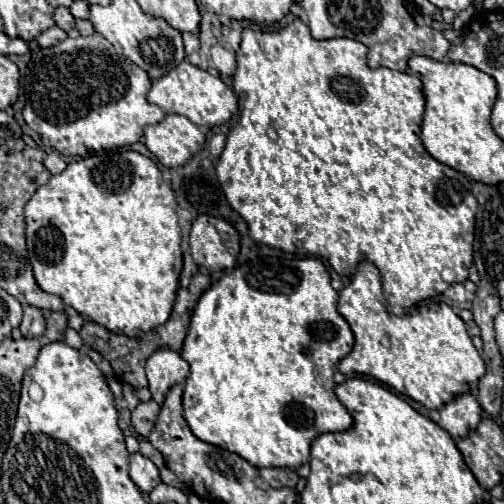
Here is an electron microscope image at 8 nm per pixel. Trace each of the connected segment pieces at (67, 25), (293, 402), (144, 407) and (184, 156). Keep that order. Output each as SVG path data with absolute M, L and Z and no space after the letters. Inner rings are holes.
M56 7L56 11L54 11L54 21L56 21L56 25L58 25L60 29L64 29L64 31L70 31L70 29L76 27L76 21L74 21L72 13L68 11L68 7Z
M274 249L272 259L264 259L264 261L256 261L256 263L244 263L244 265L238 265L232 273L224 275L218 281L218 295L216 295L216 283L212 287L208 287L202 293L202 297L200 297L194 313L192 313L192 325L188 329L188 335L184 339L184 347L182 347L182 353L180 353L182 359L188 361L188 365L190 365L190 375L186 379L182 405L184 405L184 417L186 417L188 427L192 429L192 433L204 443L210 443L210 445L228 449L232 453L238 453L240 457L244 457L250 465L254 465L258 469L262 469L262 467L296 469L296 467L300 467L302 463L306 463L310 459L310 443L320 433L346 431L352 425L352 417L334 393L336 383L334 383L332 375L334 375L334 369L336 369L338 361L352 351L354 335L352 335L350 325L346 323L346 319L338 313L336 303L338 303L338 293L330 285L330 275L328 275L328 271L326 271L326 267L320 259L290 257L280 249Z
M148 401L148 403L140 403L134 411L132 411L132 427L138 435L142 437L148 437L152 427L154 427L154 421L160 413L160 405L156 401Z
M166 115L164 121L156 123L156 125L148 125L144 129L144 145L152 151L152 155L156 155L156 159L164 165L164 167L180 167L182 163L186 163L196 151L200 151L204 147L204 135L198 129L198 125L194 125L188 117L182 115Z

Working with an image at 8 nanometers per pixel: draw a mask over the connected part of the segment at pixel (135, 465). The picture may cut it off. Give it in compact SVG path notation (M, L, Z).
M134 453L128 457L128 461L130 461L130 477L140 491L148 493L160 483L158 467L150 459L142 457L140 453Z

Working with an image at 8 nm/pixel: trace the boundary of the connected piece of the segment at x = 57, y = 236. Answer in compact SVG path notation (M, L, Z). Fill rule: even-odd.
M108 151L102 155L92 155L80 161L70 163L62 173L52 175L50 181L32 195L32 199L26 203L26 243L28 243L28 259L34 269L34 279L38 287L46 293L62 297L62 301L70 307L74 307L82 317L98 323L100 327L108 329L110 333L116 335L126 335L126 337L140 337L142 333L156 329L164 325L172 313L174 301L176 301L176 289L178 289L178 277L182 271L182 231L178 227L178 215L176 215L176 199L174 191L168 183L162 181L162 175L156 167L156 163L136 151Z

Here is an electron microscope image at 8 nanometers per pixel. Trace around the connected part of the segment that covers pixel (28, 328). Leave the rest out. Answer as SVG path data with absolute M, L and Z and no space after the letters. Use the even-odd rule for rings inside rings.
M26 305L24 317L20 323L20 331L24 337L40 337L44 333L44 313L36 307Z

